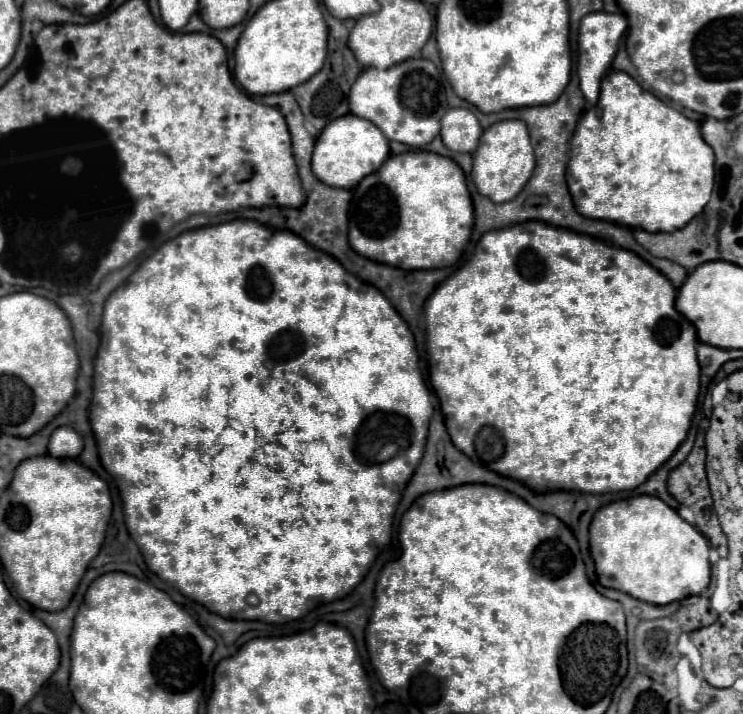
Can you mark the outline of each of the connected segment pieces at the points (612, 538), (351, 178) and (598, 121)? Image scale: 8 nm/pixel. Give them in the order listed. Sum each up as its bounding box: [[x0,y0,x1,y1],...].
[[589,496,711,606],[313,114,389,188],[567,72,715,232]]

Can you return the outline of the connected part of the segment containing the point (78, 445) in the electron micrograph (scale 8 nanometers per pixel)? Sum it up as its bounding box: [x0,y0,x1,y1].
[49,426,83,460]

